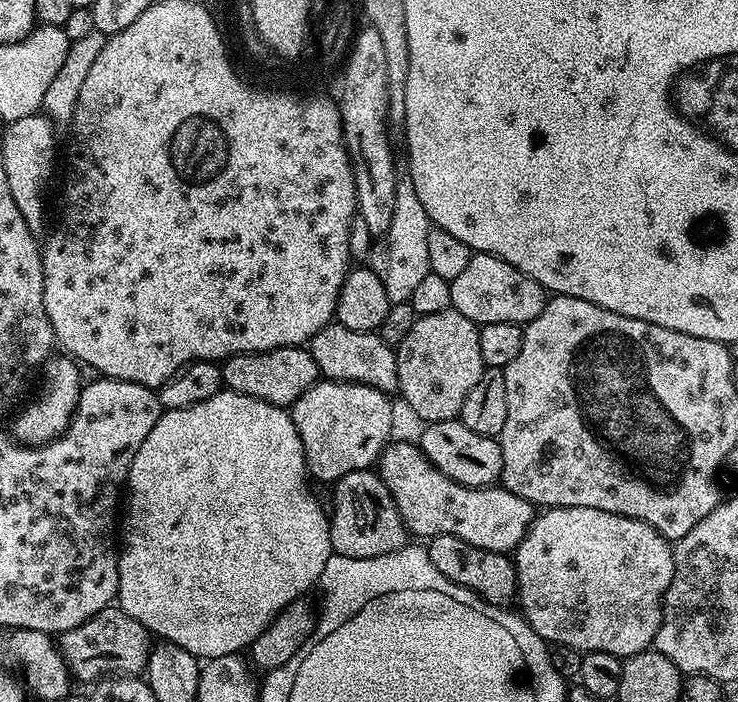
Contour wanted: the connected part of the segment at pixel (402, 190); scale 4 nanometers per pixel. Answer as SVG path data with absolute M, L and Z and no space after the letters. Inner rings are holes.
M407 174L397 175L394 218L390 221L390 230L386 230L386 234L373 243L366 257L372 272L382 278L382 286L386 286L386 294L393 304L411 301L419 280L426 278L430 270L430 249L426 238L430 238L433 226L418 194L414 194L412 179Z

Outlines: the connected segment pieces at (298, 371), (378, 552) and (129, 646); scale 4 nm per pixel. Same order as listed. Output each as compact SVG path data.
M304 346L275 348L269 352L243 352L228 357L222 367L227 391L253 396L285 410L291 409L292 404L298 402L298 398L302 398L302 394L306 394L306 390L321 379L311 351Z
M354 470L335 481L330 509L330 542L333 553L346 558L378 558L404 547L410 533L404 527L395 498L375 471Z
M119 606L103 608L94 614L94 618L82 622L82 626L60 633L58 643L73 677L77 681L91 682L99 682L109 674L120 678L139 677L148 667L148 655L154 647L153 637L142 626L142 622L134 622L134 618L130 618L130 614L126 614Z

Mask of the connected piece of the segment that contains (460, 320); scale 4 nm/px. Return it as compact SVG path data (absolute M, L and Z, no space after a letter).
M456 308L438 310L438 314L417 316L414 326L410 326L410 334L395 345L396 361L398 362L398 396L408 403L408 408L428 424L455 420L462 410L462 402L466 402L466 394L474 390L478 378L486 371L482 362L482 350L478 347L479 327L466 314L458 314Z

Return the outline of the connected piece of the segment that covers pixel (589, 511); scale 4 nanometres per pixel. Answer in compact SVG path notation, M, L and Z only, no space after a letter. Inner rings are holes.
M570 506L541 513L514 550L519 611L528 627L549 645L570 646L581 654L605 652L627 658L649 651L660 629L664 595L674 578L676 553L670 541L646 522L597 508Z

